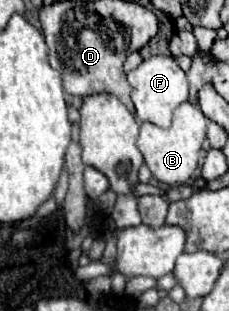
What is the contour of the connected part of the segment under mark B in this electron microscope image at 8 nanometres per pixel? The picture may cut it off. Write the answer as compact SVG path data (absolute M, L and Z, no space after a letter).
M185 101L175 109L173 125L169 129L161 129L147 121L141 125L137 147L143 153L143 159L157 181L167 183L167 185L183 185L195 175L197 165L199 165L199 151L205 141L207 123L209 119L203 115L197 103Z

